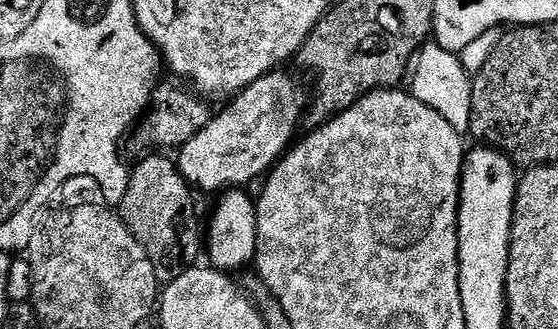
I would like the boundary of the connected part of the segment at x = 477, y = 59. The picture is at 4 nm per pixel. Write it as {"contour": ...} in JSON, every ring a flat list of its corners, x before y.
{"contour":[[489,30,484,32,484,36,476,36,476,40,472,40,472,44,468,44,468,48,462,50,460,57,440,48,437,42,430,40,418,51,416,58,409,62,405,79,411,81,409,89,414,98,420,100,420,104,428,104,432,112,440,112,440,116,444,116,444,120,448,120,448,124,452,124,452,128,456,128,458,134,465,135,470,129,472,76,477,74,480,68,484,68,499,37,498,30]]}

